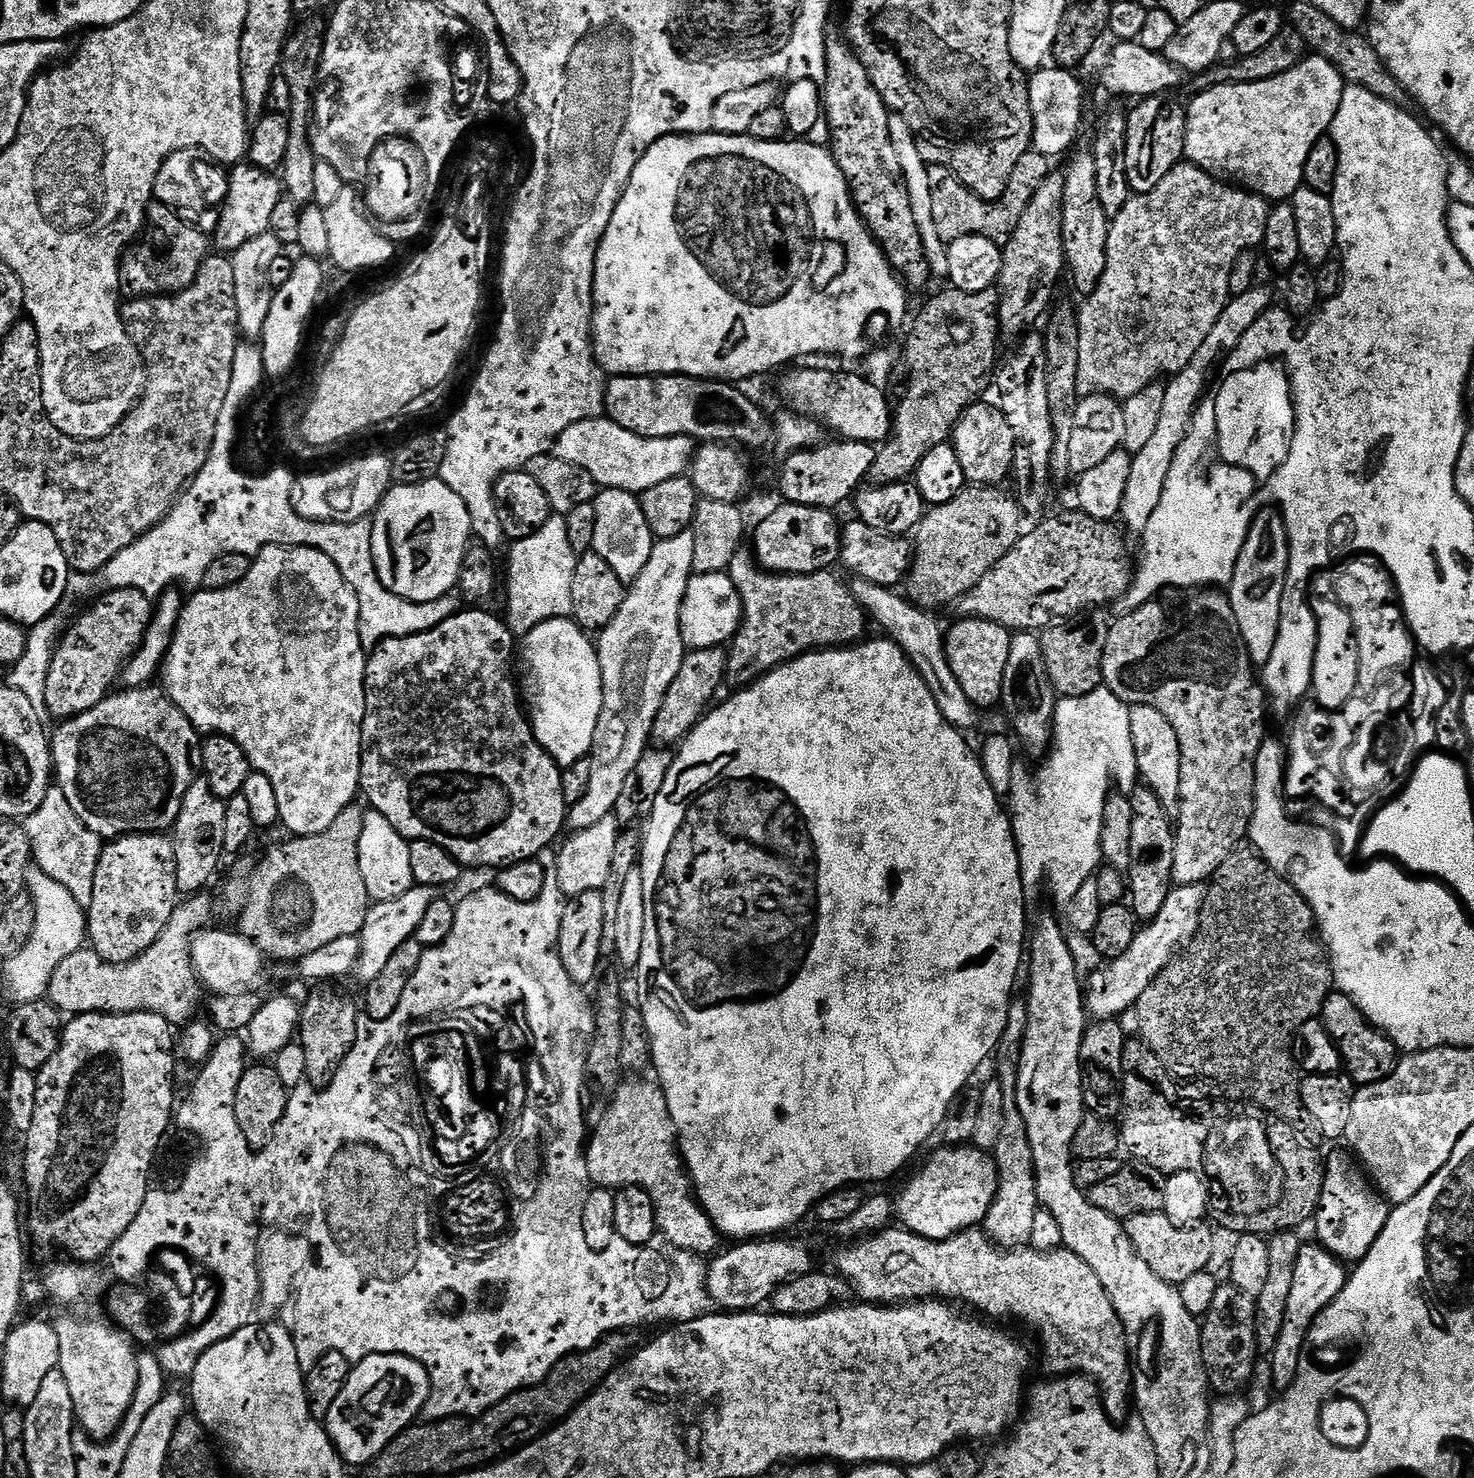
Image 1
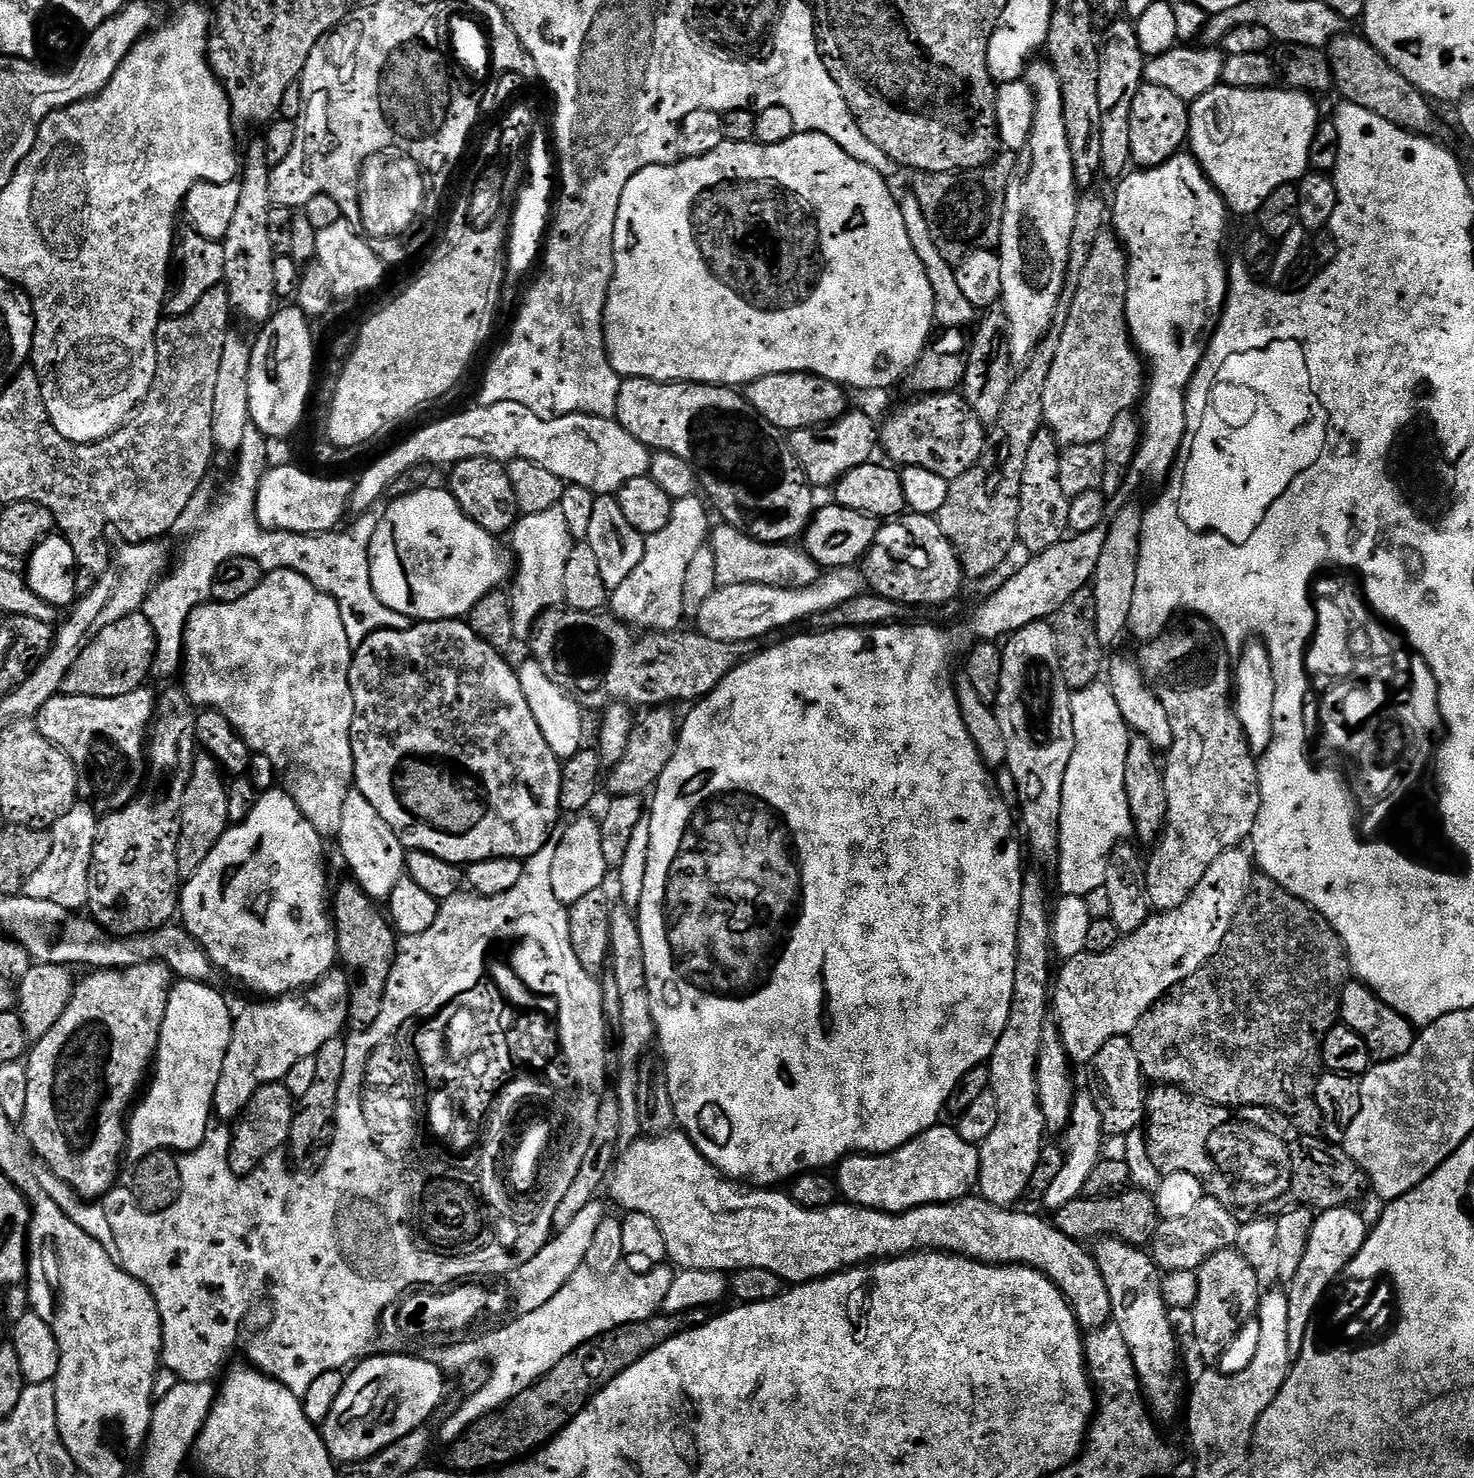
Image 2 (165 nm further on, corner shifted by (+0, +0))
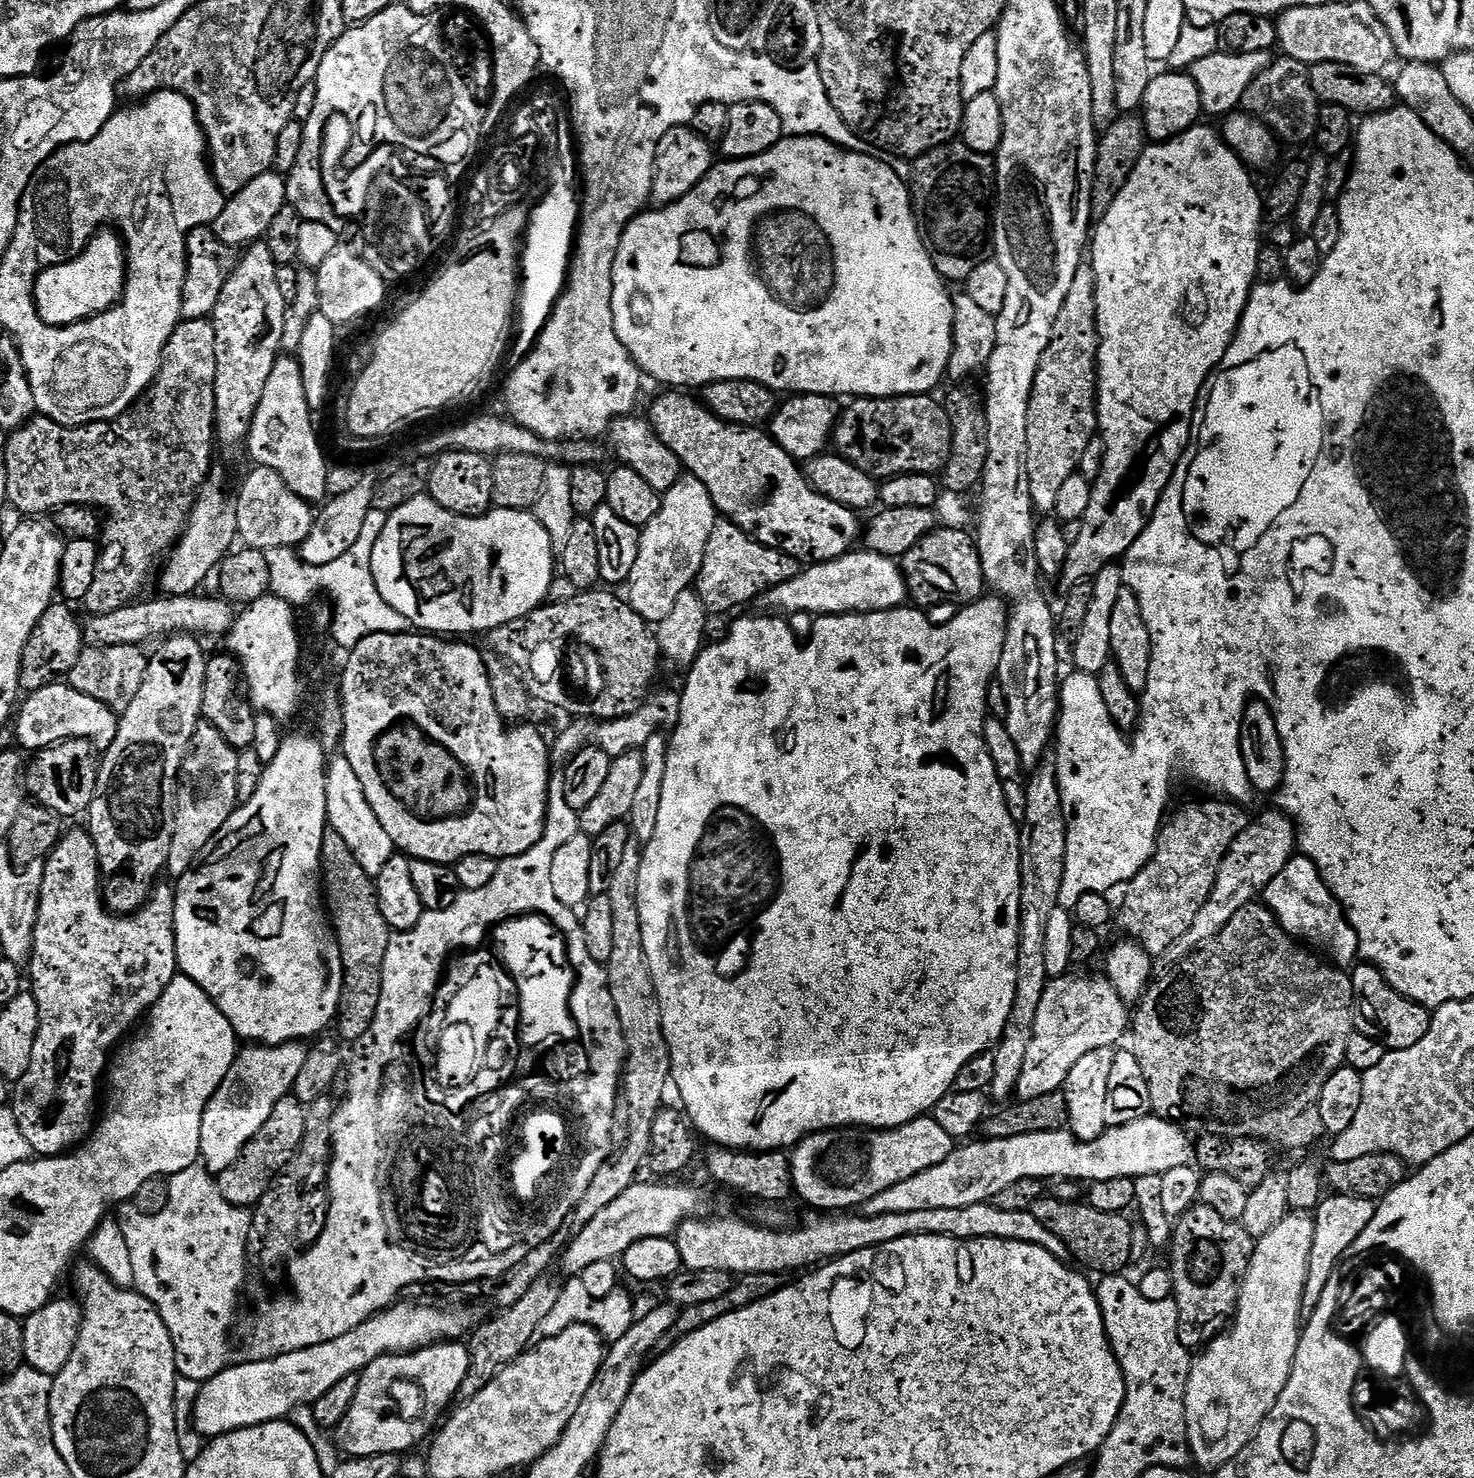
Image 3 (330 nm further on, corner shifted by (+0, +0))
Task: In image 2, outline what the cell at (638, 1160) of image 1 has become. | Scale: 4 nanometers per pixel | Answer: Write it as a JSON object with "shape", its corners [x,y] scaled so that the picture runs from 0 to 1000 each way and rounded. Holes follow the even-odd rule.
{"shape":[[[457,765],[452,767],[451,769],[437,769],[430,772],[429,774],[425,775],[418,783],[418,787],[414,794],[414,804],[415,801],[415,809],[423,817],[423,819],[424,821],[432,820],[433,821],[441,821],[441,824],[444,824],[444,827],[446,827],[446,832],[449,832],[449,838],[452,838],[453,853],[461,859],[482,859],[497,862],[503,858],[514,857],[515,859],[524,860],[525,862],[530,863],[535,869],[539,870],[541,869],[547,869],[550,866],[558,866],[560,863],[564,863],[566,861],[572,861],[574,858],[579,858],[585,855],[596,854],[607,850],[617,850],[619,847],[637,846],[639,847],[647,847],[649,850],[657,850],[659,853],[666,853],[668,855],[693,855],[696,858],[704,858],[705,861],[709,861],[709,862],[722,873],[722,877],[724,878],[725,882],[727,883],[727,886],[730,890],[730,894],[732,894],[733,899],[743,900],[749,899],[754,893],[753,873],[750,873],[750,867],[745,859],[743,849],[742,849],[739,845],[737,847],[737,846],[735,845],[737,844],[736,844],[733,840],[727,839],[723,835],[720,835],[720,832],[718,832],[713,825],[708,825],[707,823],[702,823],[700,820],[692,820],[693,819],[678,817],[662,808],[655,809],[654,811],[648,812],[644,815],[629,815],[628,816],[618,817],[614,820],[597,820],[595,817],[584,817],[575,813],[568,813],[565,815],[564,817],[545,817],[543,815],[540,814],[534,806],[522,805],[518,802],[503,803],[500,799],[495,798],[494,796],[491,796],[491,794],[474,779],[469,771],[463,765]]]}

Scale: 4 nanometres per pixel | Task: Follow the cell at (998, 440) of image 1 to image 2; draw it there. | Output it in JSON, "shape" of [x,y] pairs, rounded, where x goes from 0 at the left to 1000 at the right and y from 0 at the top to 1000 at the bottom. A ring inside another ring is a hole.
{"shape":[[[636,265],[629,270],[619,270],[621,271],[607,277],[602,285],[596,288],[596,302],[606,315],[634,318],[634,321],[639,321],[644,326],[649,325],[666,310],[670,298],[669,288],[658,277],[653,267],[649,265]]]}

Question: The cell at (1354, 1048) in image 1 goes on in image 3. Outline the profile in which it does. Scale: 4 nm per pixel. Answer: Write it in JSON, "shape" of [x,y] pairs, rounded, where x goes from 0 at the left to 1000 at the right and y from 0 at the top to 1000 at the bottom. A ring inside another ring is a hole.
{"shape":[[[921,652],[916,660],[919,667],[917,694],[919,698],[927,700],[927,702],[932,702],[932,705],[938,705],[940,710],[943,712],[954,710],[967,702],[972,694],[972,685],[962,678],[948,673],[948,670],[946,670],[946,667],[940,664],[933,652]]]}

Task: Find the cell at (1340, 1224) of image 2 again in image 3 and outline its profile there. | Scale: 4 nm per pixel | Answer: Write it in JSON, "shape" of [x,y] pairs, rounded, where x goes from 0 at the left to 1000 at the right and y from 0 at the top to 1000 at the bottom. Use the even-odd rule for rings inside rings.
{"shape":[[[899,809],[891,821],[891,843],[889,843],[889,854],[886,862],[886,870],[883,876],[882,890],[889,892],[891,886],[894,886],[894,881],[900,879],[900,869],[904,863],[907,863],[909,852],[917,848],[919,840],[921,840],[921,835],[929,829],[929,824],[932,824],[934,815],[923,809]]]}

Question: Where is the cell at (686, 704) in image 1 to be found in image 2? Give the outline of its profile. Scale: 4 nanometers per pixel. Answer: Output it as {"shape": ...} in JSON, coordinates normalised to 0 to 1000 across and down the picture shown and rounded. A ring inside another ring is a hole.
{"shape":[[[445,478],[438,481],[437,484],[429,491],[427,502],[425,502],[425,507],[418,517],[415,518],[411,525],[411,536],[413,539],[433,539],[436,539],[440,535],[444,534],[446,526],[449,526],[449,521],[455,518],[455,513],[457,513],[459,499],[460,497],[460,484],[453,478]]]}

